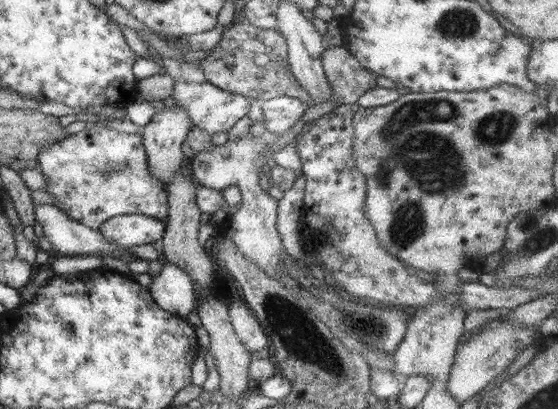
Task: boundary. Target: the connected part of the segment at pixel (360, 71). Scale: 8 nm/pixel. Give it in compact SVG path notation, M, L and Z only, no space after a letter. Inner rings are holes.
M326 48L322 66L331 86L334 102L322 102L310 108L307 116L313 121L332 112L340 104L356 103L363 94L377 87L377 75L363 68L345 48Z

